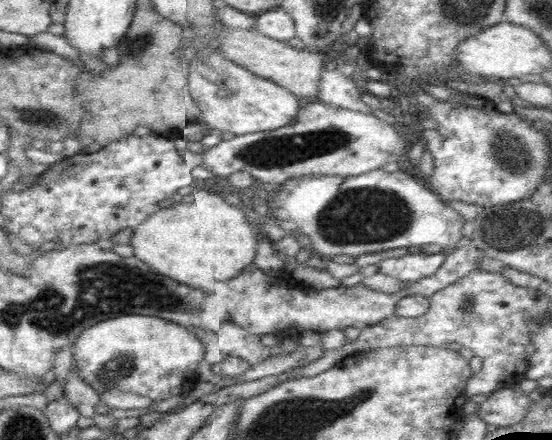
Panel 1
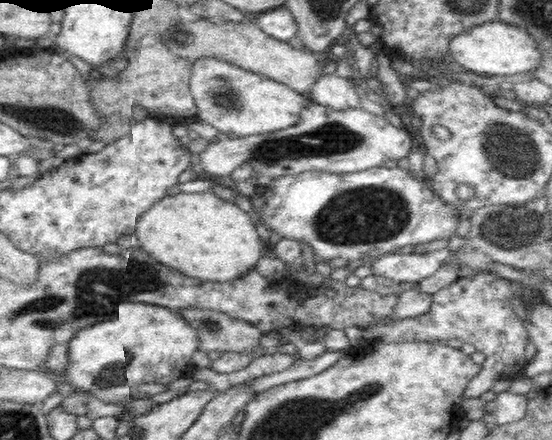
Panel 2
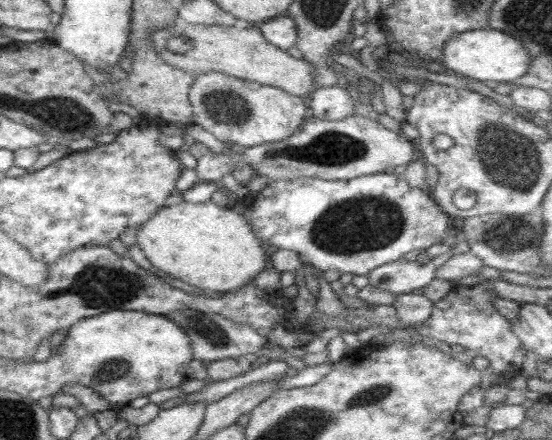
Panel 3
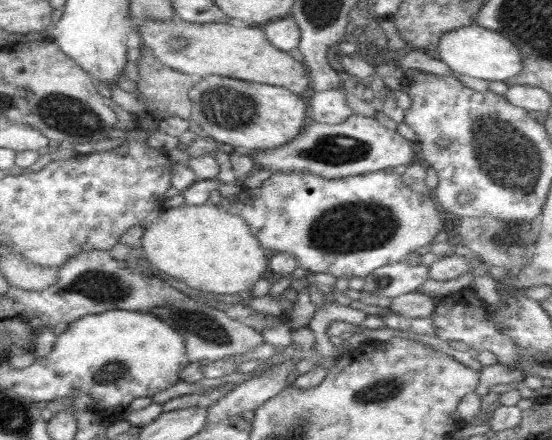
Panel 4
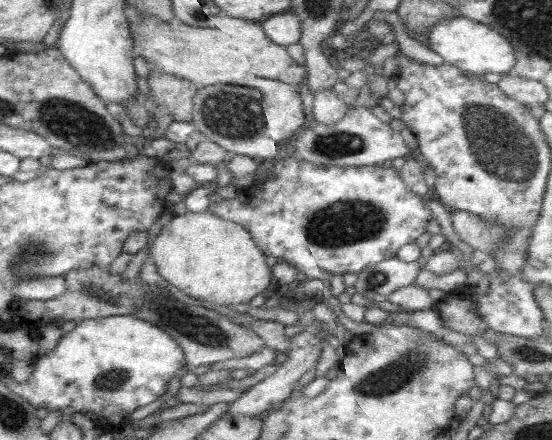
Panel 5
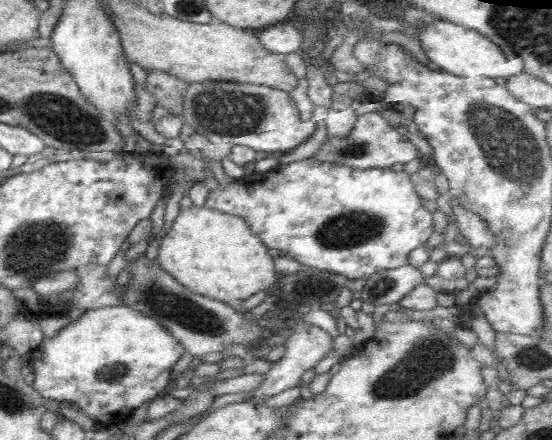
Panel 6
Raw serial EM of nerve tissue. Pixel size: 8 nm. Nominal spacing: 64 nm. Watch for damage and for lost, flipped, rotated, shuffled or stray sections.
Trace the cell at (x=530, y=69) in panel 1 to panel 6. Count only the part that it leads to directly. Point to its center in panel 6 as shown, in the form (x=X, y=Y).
(x=468, y=54)

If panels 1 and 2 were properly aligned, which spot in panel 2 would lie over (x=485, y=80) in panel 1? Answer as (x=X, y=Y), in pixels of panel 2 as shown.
(x=485, y=79)

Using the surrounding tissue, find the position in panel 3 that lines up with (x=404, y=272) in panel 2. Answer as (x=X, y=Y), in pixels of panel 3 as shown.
(x=404, y=279)

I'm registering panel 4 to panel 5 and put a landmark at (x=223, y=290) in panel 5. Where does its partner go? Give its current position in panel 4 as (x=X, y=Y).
(x=220, y=284)

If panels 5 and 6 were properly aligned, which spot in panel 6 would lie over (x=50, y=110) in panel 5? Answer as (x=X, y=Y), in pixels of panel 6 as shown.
(x=40, y=106)

